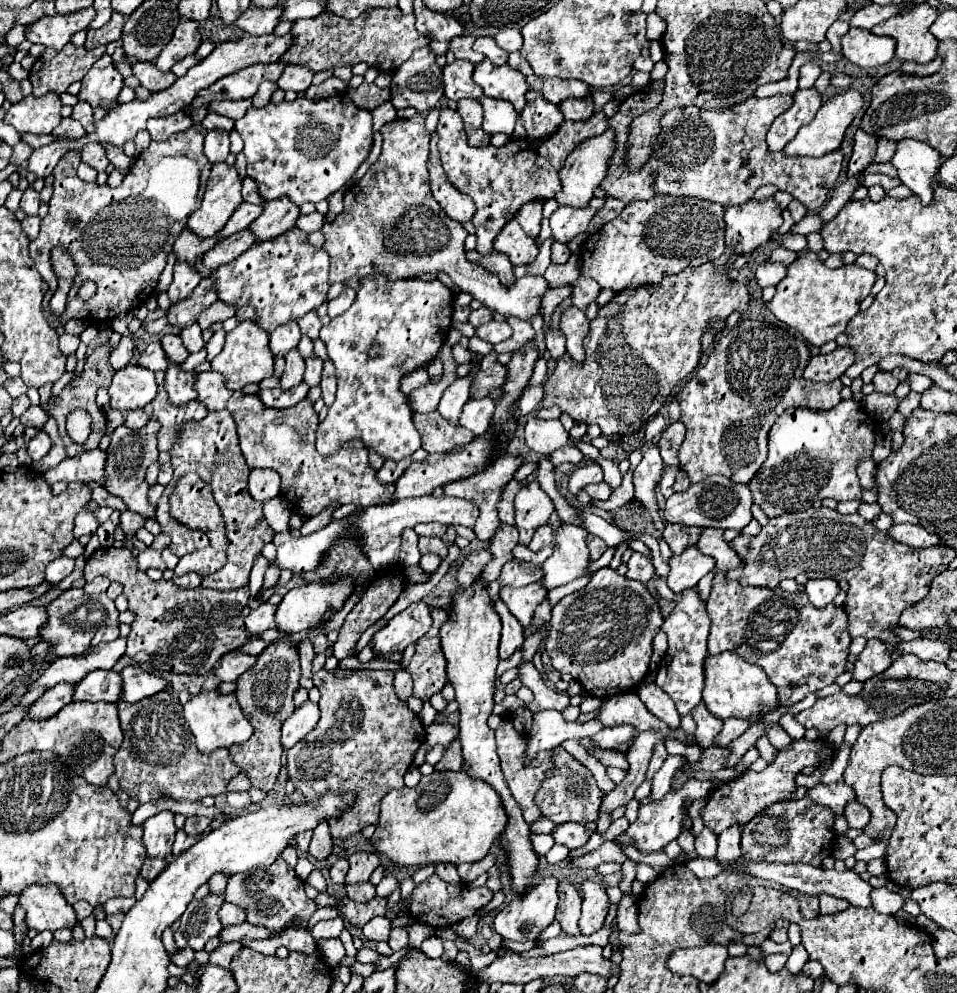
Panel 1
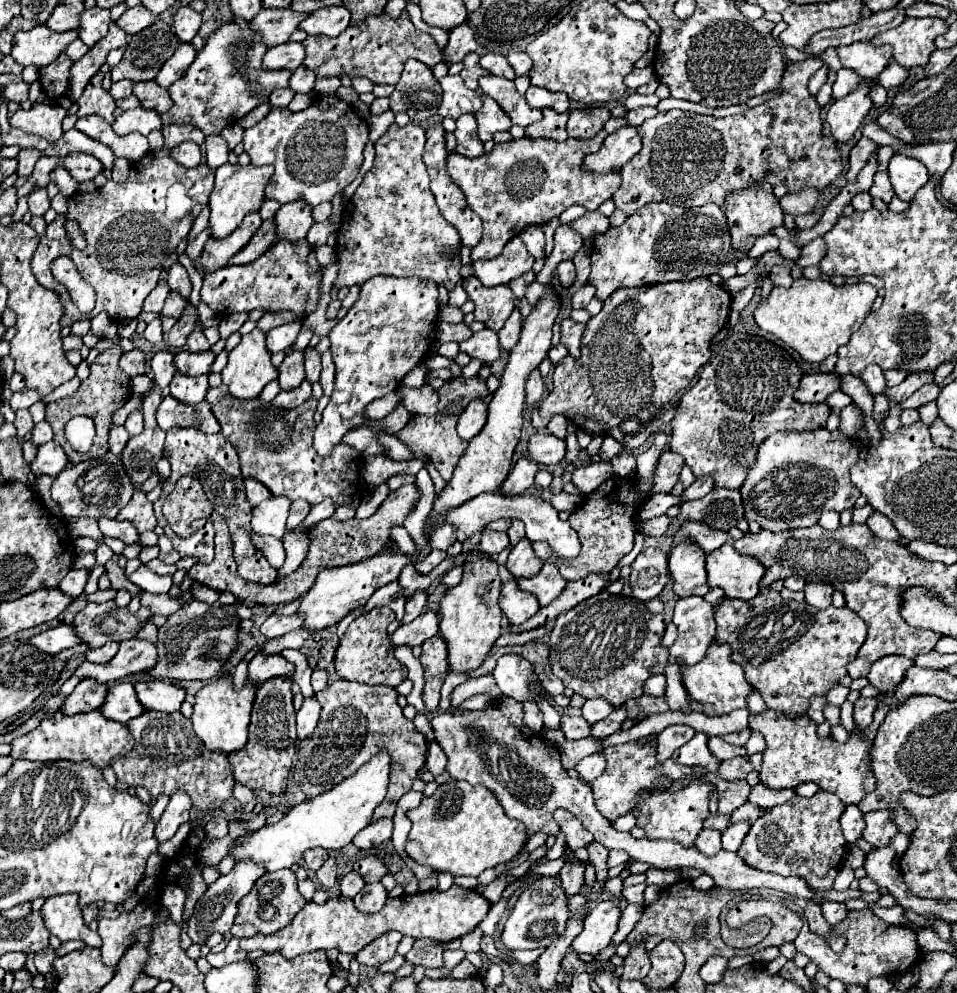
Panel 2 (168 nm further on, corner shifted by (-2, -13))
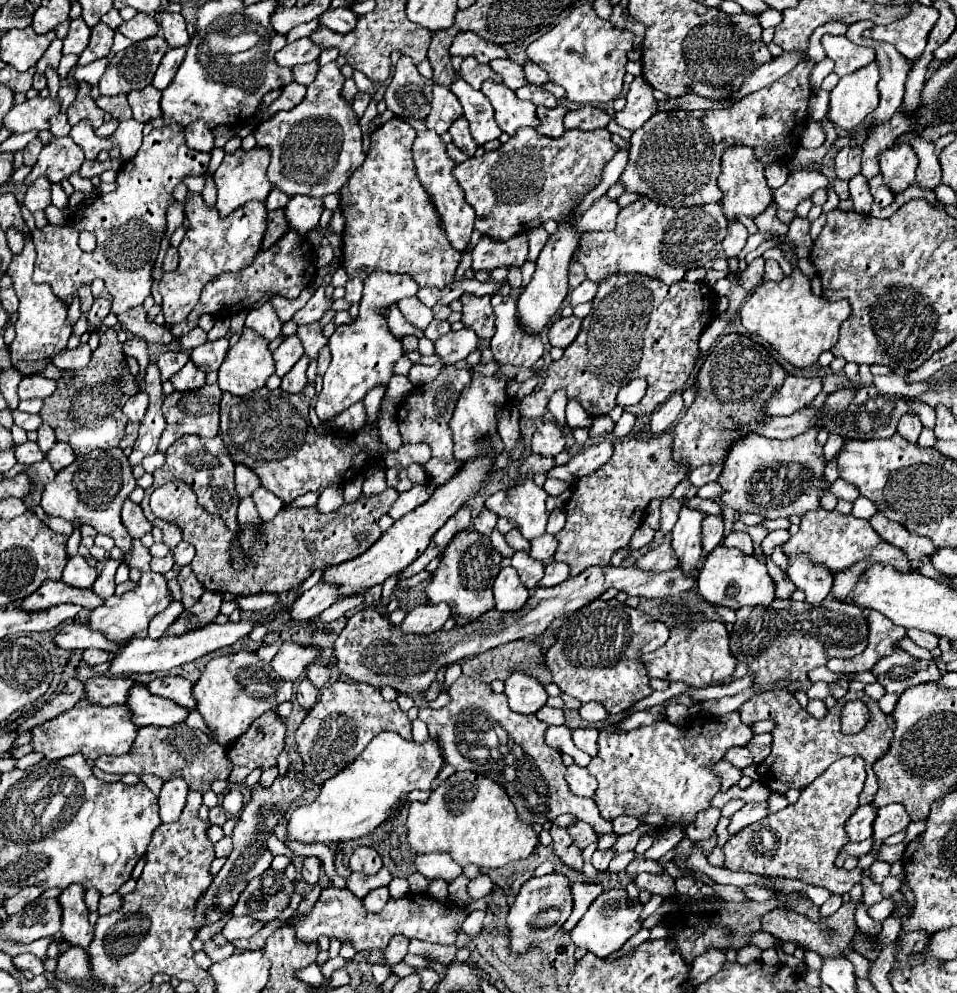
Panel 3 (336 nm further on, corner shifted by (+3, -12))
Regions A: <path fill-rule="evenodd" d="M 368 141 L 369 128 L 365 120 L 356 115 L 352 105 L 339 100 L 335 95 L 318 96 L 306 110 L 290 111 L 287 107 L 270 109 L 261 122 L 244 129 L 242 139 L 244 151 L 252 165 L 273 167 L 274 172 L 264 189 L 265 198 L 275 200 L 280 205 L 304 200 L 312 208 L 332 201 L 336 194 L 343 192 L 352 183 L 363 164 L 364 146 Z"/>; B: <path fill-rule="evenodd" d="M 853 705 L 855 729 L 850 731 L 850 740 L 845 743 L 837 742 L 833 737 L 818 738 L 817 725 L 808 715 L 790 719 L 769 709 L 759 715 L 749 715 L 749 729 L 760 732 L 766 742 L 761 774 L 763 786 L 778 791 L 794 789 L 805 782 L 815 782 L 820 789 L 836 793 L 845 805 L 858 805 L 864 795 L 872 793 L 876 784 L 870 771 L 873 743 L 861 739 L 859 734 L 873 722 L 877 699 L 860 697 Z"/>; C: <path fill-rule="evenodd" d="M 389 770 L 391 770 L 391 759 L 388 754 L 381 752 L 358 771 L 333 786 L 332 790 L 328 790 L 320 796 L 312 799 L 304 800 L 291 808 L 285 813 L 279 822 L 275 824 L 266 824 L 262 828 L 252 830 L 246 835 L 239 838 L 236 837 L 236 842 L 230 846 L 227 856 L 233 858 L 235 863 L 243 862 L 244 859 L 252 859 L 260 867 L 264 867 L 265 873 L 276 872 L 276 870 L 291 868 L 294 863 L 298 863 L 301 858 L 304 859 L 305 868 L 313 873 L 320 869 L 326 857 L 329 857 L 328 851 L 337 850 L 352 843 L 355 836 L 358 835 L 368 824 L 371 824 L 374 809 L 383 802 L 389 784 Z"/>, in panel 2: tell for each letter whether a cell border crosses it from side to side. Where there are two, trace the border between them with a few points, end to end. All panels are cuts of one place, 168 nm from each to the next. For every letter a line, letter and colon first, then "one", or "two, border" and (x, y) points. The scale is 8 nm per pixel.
A: one
B: one
C: two, border (327, 851), (319, 846), (311, 847), (302, 854), (303, 857)

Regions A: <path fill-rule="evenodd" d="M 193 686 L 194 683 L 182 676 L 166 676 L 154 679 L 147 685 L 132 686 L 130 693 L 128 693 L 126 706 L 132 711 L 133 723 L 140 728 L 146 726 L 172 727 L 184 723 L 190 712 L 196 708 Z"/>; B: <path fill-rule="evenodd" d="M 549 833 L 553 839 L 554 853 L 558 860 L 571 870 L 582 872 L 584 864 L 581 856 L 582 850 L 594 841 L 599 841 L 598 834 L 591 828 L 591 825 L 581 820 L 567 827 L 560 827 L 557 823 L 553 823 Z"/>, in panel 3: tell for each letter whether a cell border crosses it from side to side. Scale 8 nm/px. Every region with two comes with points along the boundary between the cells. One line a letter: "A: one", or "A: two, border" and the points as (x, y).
A: two, border (146, 685), (150, 692), (170, 698), (190, 711)
B: two, border (566, 827), (572, 840), (582, 849)

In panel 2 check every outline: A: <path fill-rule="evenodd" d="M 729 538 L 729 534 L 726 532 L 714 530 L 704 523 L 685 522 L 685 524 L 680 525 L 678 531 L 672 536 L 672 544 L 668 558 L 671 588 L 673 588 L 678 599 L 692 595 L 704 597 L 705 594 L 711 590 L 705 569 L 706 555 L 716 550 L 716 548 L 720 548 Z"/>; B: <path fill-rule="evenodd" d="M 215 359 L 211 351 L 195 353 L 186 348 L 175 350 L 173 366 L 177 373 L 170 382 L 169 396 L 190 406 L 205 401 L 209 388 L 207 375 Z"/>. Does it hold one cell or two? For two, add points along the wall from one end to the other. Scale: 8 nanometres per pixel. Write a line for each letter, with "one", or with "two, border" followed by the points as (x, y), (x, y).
A: two, border (671, 548), (681, 541), (691, 540), (706, 554)
B: two, border (177, 373), (192, 376), (203, 373), (206, 375)

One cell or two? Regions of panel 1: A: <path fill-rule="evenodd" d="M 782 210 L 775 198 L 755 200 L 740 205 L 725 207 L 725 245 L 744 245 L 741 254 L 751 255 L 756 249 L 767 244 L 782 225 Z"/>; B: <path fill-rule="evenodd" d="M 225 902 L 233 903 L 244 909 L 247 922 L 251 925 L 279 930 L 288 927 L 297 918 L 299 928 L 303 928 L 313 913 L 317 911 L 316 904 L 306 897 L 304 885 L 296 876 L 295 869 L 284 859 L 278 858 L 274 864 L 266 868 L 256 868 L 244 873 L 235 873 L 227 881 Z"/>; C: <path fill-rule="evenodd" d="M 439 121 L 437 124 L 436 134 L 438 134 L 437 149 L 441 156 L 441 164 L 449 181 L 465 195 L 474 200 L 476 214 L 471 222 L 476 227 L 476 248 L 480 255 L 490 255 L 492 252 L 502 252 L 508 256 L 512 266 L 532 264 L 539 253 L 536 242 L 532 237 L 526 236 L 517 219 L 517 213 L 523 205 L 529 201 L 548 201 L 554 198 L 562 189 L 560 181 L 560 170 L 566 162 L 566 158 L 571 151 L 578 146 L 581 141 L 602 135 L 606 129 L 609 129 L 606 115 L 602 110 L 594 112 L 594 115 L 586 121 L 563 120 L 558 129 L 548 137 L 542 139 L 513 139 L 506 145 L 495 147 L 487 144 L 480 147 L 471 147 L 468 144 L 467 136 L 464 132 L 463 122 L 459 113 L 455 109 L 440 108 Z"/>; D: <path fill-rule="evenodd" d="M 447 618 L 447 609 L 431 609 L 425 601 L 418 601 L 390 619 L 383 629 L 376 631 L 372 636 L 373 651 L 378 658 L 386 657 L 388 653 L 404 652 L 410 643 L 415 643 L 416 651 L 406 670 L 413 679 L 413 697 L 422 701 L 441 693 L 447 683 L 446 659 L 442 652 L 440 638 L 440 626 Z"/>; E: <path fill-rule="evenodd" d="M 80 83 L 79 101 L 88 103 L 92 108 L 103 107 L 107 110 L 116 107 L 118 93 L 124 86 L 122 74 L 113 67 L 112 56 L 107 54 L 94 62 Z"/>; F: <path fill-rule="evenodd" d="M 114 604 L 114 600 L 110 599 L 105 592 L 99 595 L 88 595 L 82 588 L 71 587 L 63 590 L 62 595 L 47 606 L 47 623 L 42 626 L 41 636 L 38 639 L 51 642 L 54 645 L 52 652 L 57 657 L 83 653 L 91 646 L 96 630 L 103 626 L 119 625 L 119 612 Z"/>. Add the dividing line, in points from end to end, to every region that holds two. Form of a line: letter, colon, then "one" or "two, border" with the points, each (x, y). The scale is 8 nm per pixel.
A: one
B: one
C: two, border (514, 218), (494, 237), (492, 242), (493, 251)
D: two, border (431, 609), (432, 621), (429, 629), (415, 643)
E: one
F: one

